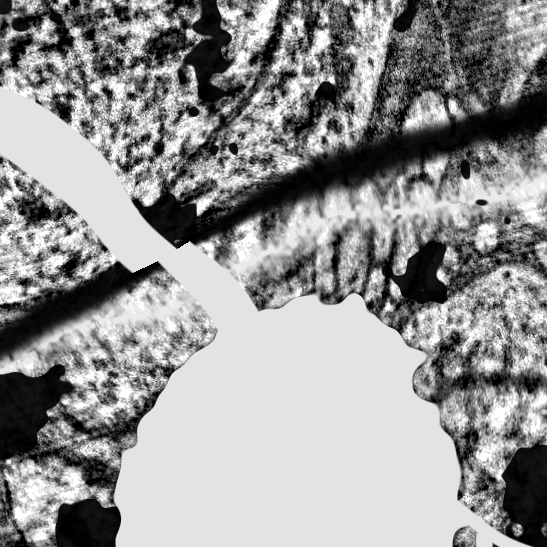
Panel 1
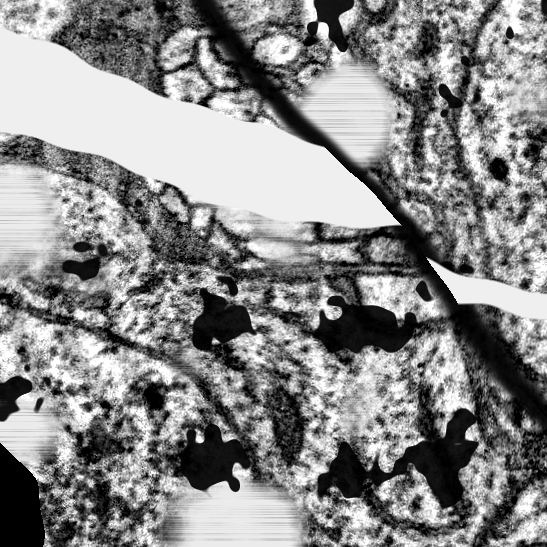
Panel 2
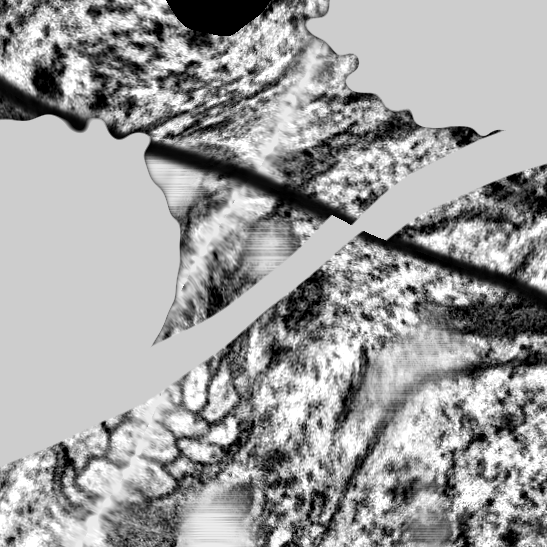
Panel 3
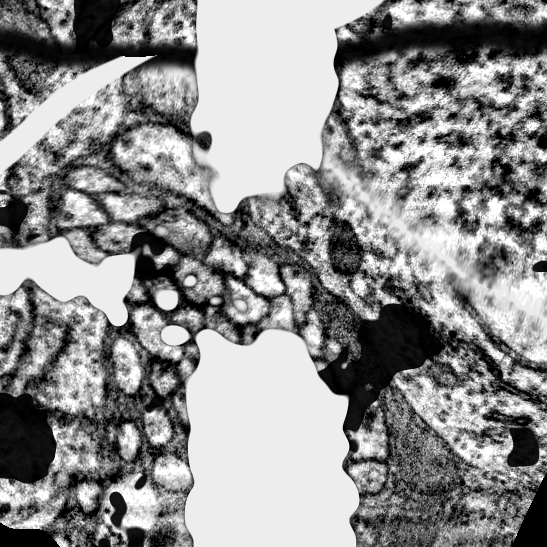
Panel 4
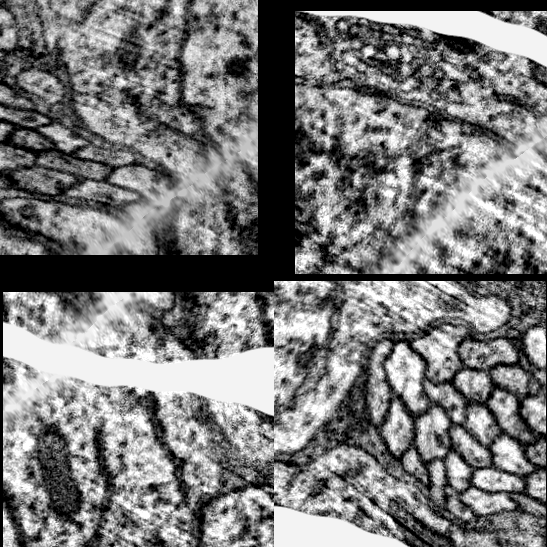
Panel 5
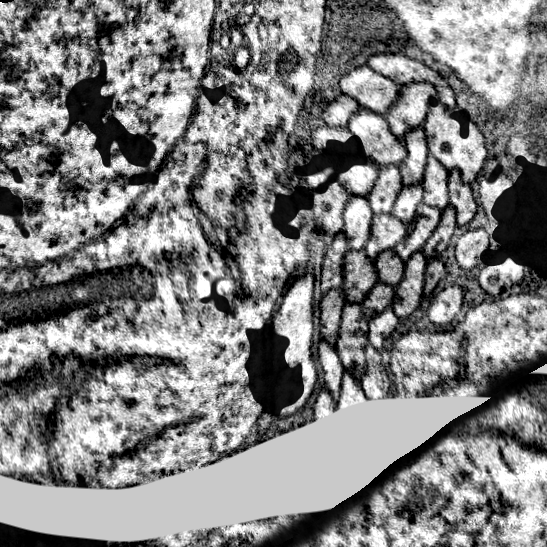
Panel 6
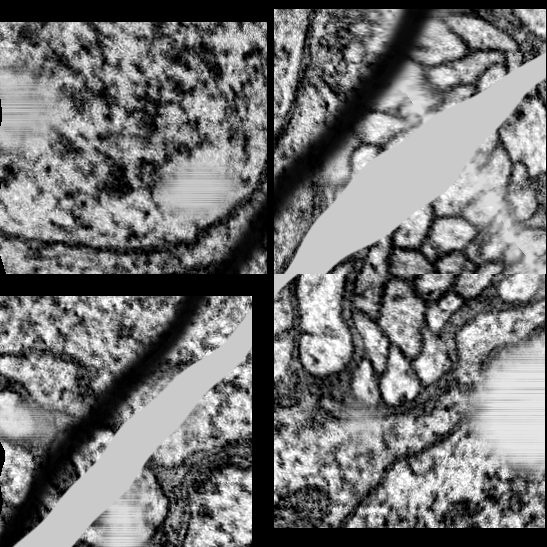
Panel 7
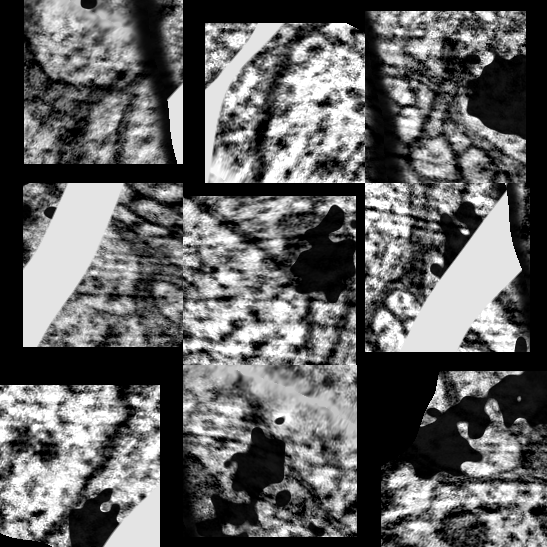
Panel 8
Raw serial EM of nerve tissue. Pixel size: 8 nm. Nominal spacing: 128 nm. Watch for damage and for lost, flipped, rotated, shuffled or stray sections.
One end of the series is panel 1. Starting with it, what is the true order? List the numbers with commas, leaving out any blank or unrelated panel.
1, 4, 2, 7, 6, 3, 5, 8

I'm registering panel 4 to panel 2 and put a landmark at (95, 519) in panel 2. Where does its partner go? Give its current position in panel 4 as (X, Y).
(527, 86)

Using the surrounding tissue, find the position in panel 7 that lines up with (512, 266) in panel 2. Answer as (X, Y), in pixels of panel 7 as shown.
(400, 494)

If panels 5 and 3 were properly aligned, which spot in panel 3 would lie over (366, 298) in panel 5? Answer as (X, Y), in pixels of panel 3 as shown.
(16, 513)

